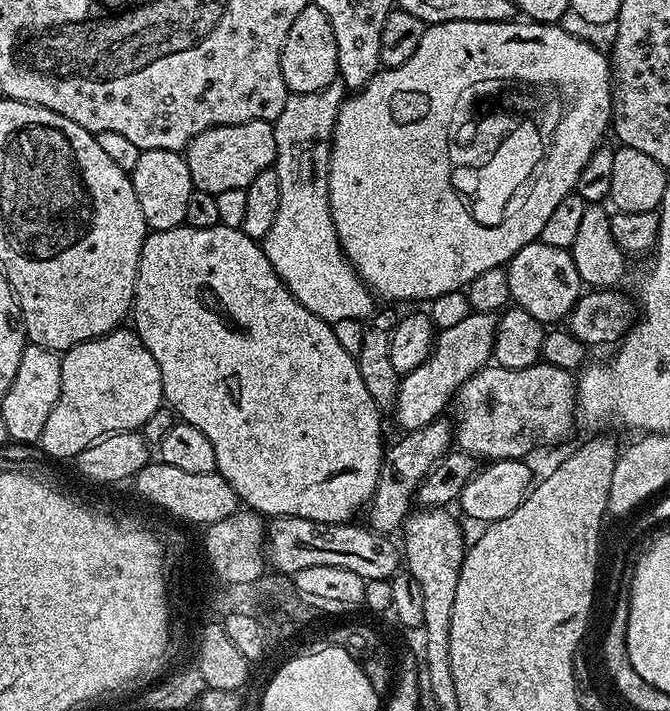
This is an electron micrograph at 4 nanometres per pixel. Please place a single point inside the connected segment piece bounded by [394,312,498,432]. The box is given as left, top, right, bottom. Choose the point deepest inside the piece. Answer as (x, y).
(458, 352)

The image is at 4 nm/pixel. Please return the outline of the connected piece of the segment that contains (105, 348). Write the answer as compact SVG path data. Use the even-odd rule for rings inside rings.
M121 326L114 332L69 348L60 356L60 365L62 386L58 402L54 402L54 410L50 410L50 418L46 418L46 426L42 426L38 441L38 448L56 460L71 461L79 452L114 432L135 432L143 429L146 418L150 418L150 414L154 414L154 410L158 410L165 403L158 362L154 362L154 354L146 350L146 346L136 337L135 331L127 327Z

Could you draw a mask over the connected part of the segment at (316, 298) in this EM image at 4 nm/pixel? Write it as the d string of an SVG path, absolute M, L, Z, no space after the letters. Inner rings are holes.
M339 78L330 82L330 86L322 86L322 90L314 90L314 94L289 95L286 106L282 106L282 114L272 124L274 142L276 143L275 169L278 174L278 186L282 186L282 202L278 202L278 218L274 218L274 226L266 233L262 247L266 258L270 258L270 266L282 278L282 282L310 310L310 314L318 314L330 325L342 322L342 318L354 318L367 321L368 315L376 308L377 297L363 278L356 273L334 226L334 218L330 214L328 201L328 167L332 157L332 135L338 118L338 110L346 99L346 89Z

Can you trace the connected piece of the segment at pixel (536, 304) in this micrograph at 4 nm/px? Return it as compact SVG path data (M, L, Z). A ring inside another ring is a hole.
M539 242L527 244L508 261L506 271L515 307L526 310L545 326L563 321L582 295L578 266L574 266L574 258L567 248L546 246Z

